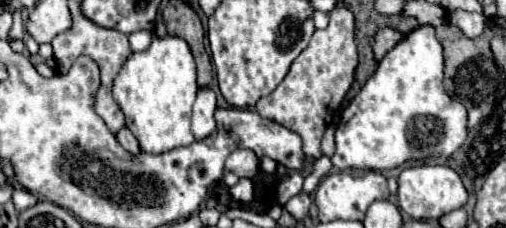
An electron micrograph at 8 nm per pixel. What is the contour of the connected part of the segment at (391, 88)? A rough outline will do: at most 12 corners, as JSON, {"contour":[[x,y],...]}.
{"contour":[[432,26],[342,112],[332,164],[382,172],[468,136]]}

